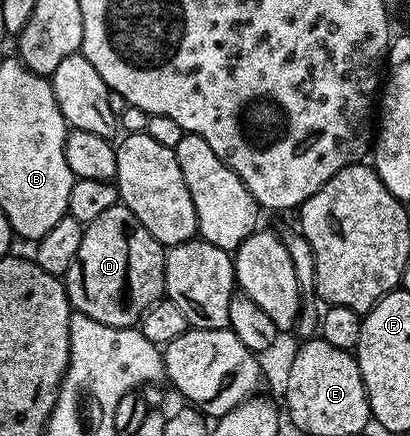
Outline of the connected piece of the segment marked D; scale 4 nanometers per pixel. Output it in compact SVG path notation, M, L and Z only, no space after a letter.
M123 205L103 209L95 221L84 224L83 241L79 241L79 253L63 277L65 292L69 298L70 308L78 315L91 317L99 325L112 327L132 327L149 308L156 305L165 295L165 252L166 248Z

